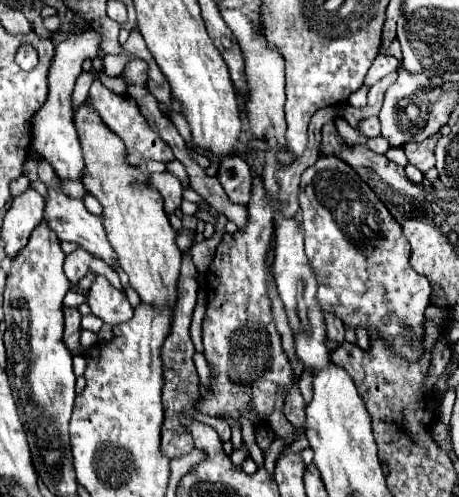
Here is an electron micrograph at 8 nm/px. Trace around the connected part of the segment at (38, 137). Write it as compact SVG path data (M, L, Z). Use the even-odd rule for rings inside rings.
M83 31L71 33L65 41L55 47L55 59L49 71L49 97L47 103L35 113L33 117L33 147L51 163L55 173L67 181L83 183L85 175L85 159L77 135L77 127L73 123L73 109L71 109L71 91L75 79L81 73L85 59L95 59L99 51L99 33L97 31Z

